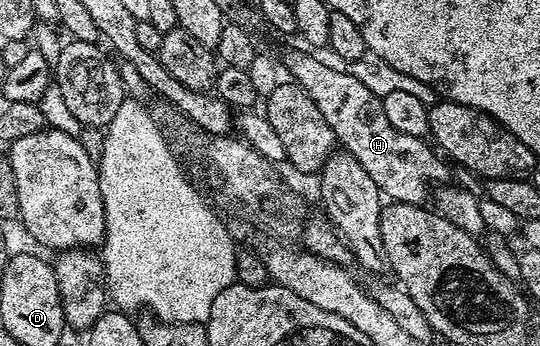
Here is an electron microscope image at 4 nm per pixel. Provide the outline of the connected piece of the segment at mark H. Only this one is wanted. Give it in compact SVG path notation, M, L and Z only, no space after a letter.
M300 49L290 50L284 61L282 57L283 68L287 76L289 73L300 84L301 91L312 100L309 101L311 108L322 111L322 119L330 123L330 131L334 131L343 152L354 155L354 159L362 163L366 175L374 179L381 194L389 202L424 205L428 188L431 185L443 186L449 180L449 162L425 138L414 138L413 135L404 135L398 131L386 119L381 98L374 95L370 87L358 83L358 79L354 79L347 68L327 65L316 58L319 56L315 52Z

